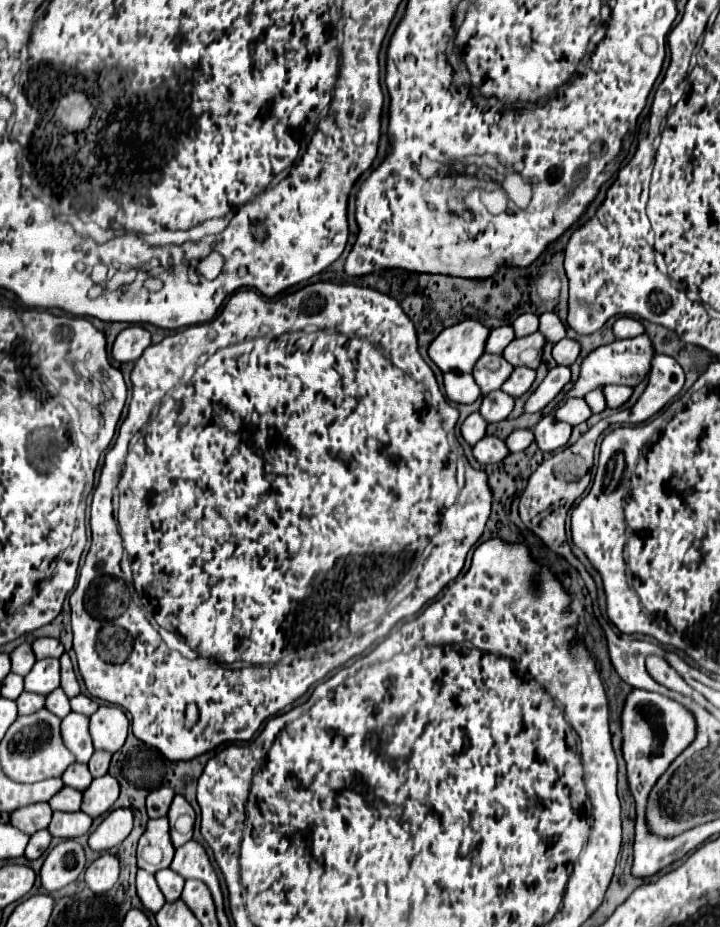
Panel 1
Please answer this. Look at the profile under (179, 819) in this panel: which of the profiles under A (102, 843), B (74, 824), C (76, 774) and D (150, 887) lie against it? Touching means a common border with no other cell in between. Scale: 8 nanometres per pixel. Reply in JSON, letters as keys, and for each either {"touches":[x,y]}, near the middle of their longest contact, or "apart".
{"A":"apart","B":"apart","C":"apart","D":"apart"}

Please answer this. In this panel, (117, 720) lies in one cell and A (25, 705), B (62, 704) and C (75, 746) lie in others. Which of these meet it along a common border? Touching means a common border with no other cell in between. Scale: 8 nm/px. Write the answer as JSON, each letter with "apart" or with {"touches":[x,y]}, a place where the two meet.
{"A":"apart","B":"apart","C":{"touches":[90,735]}}

